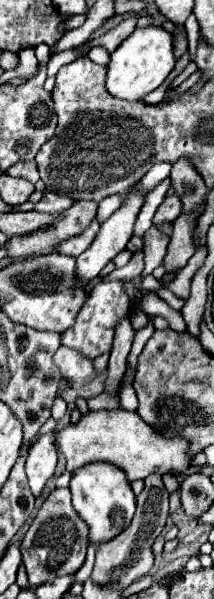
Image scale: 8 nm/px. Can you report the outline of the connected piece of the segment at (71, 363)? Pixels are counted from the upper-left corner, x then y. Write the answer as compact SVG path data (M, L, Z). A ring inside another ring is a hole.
M60 347L54 357L62 377L68 381L62 397L66 403L74 403L76 399L90 399L104 391L108 371L94 371L92 359L84 357L80 351L70 347Z

